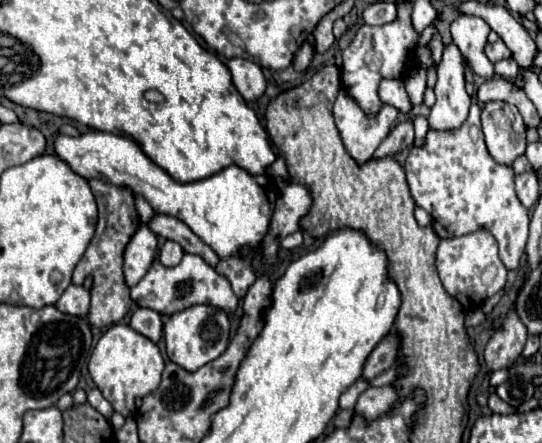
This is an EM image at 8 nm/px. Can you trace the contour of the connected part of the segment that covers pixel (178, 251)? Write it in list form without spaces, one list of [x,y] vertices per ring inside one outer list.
[[[168,240],[168,242],[160,248],[160,252],[158,252],[158,260],[160,260],[164,266],[176,266],[176,264],[182,260],[182,256],[184,256],[182,246],[180,246],[178,242],[172,242],[172,240]]]

